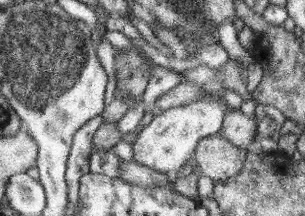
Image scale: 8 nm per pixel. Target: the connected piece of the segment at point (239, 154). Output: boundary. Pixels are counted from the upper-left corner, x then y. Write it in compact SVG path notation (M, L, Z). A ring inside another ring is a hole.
M222 133L206 137L200 144L195 159L199 173L214 183L238 176L246 167L250 152L223 136Z

